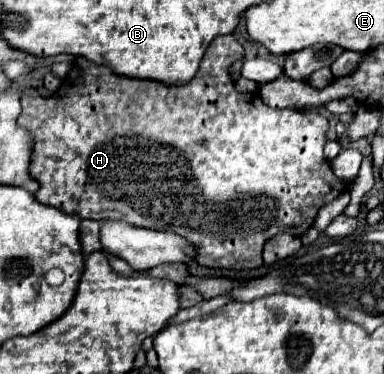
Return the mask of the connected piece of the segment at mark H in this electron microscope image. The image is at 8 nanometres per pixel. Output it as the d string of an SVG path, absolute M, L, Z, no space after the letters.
M229 35L217 37L205 51L201 67L197 75L187 85L179 87L167 87L157 81L137 81L115 75L105 65L95 65L87 61L85 57L77 57L71 63L71 71L63 79L63 85L51 95L41 97L35 89L25 89L21 93L21 115L17 119L17 125L27 129L33 135L33 149L31 149L31 163L29 173L39 183L39 191L35 193L35 199L43 205L57 207L65 213L77 213L85 219L105 221L105 219L121 219L133 227L143 229L155 229L155 231L171 231L177 233L193 243L197 243L197 261L205 267L213 269L259 269L263 265L261 253L263 245L273 239L279 233L291 233L295 237L301 237L307 233L307 229L313 225L319 209L327 203L331 203L337 195L347 191L347 183L337 179L331 171L329 161L323 155L325 145L325 133L329 129L327 117L321 113L309 111L301 113L297 109L271 109L267 107L257 93L239 93L231 81L229 68L231 63L243 60L244 49L242 45Z

